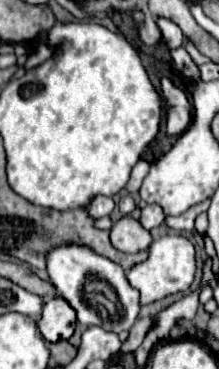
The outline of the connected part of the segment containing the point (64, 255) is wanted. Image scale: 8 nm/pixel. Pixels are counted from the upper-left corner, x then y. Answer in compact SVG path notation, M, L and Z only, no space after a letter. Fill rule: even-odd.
M58 244L54 246L48 254L46 254L46 272L48 272L48 278L50 282L58 288L58 294L76 310L78 314L78 322L84 324L84 326L102 326L106 330L114 330L114 332L120 332L120 330L128 330L136 316L138 316L138 310L140 310L140 304L138 304L138 292L126 282L126 276L124 276L124 270L108 260L106 256L100 256L96 254L90 246L80 246L80 244ZM92 274L96 274L100 280L106 280L118 294L118 300L122 304L122 318L112 324L112 320L102 320L100 314L88 306L84 300L82 300L82 288L84 288L84 278L90 278Z

